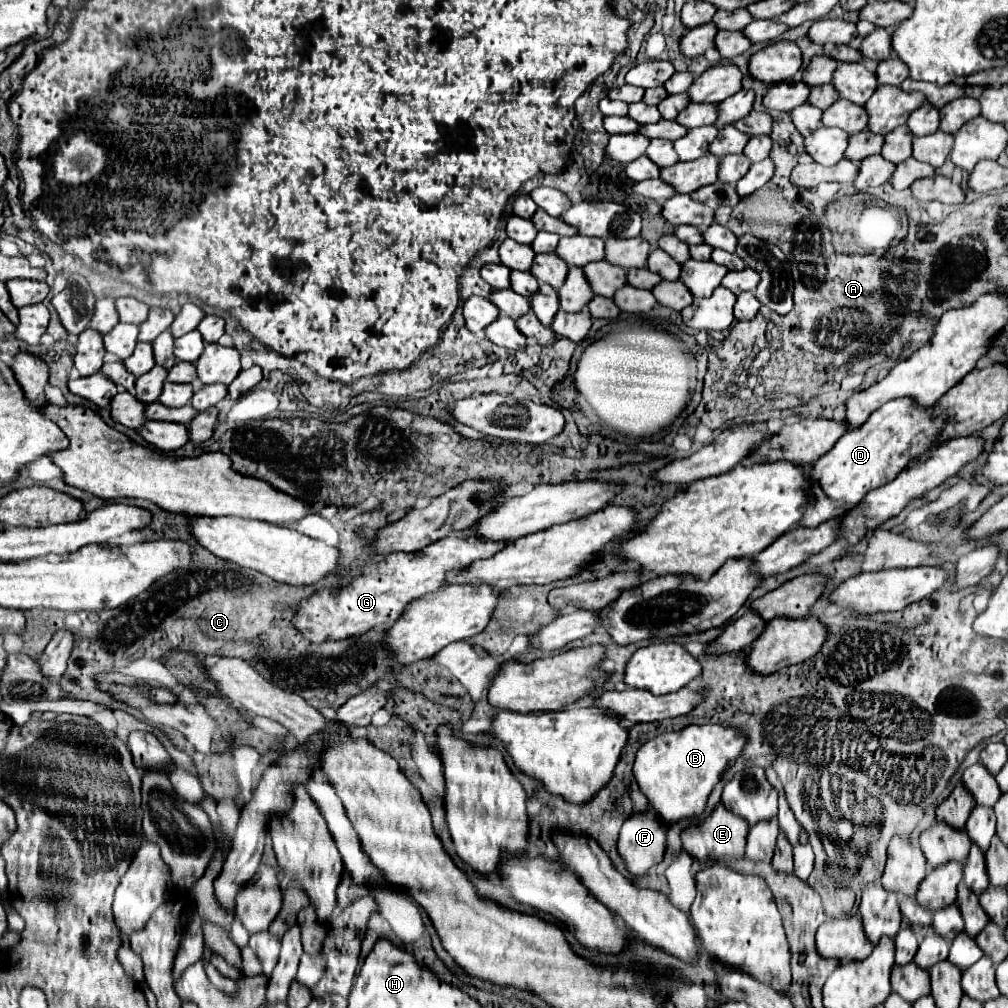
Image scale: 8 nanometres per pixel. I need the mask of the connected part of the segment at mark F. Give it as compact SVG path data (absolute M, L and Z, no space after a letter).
M653 810L631 814L621 828L617 848L631 874L647 874L665 856L667 826Z

